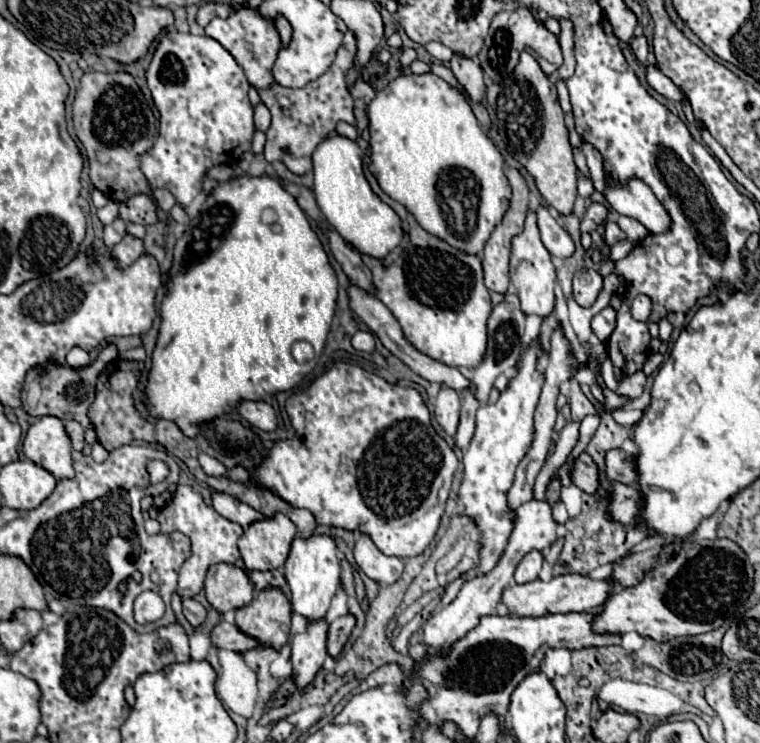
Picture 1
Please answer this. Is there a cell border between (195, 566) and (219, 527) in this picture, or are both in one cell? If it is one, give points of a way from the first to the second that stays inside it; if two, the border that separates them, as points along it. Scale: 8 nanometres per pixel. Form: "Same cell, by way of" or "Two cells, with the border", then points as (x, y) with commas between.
Same cell, by way of (199, 566)

